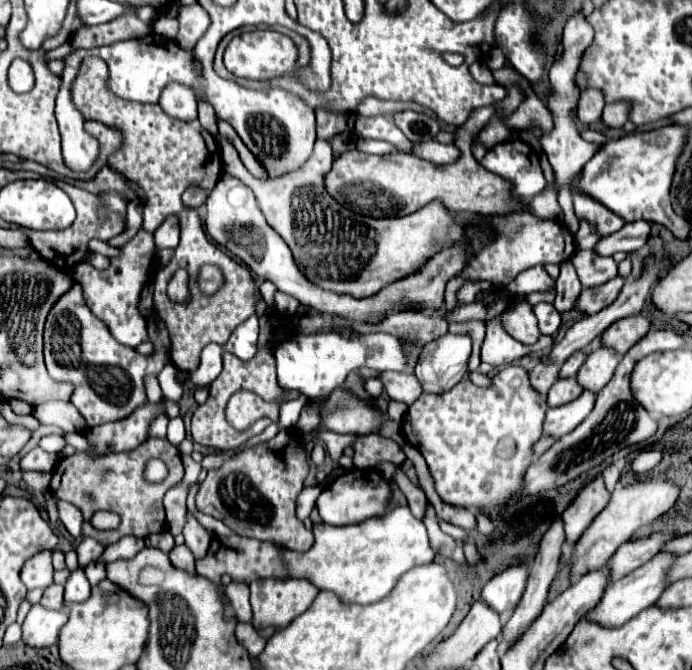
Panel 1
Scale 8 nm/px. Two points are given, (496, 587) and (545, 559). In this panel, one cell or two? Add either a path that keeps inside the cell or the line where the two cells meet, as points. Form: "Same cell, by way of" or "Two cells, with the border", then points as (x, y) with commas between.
Two cells, with the border (506, 618), (511, 616), (516, 610), (526, 590), (529, 577), (529, 562)

